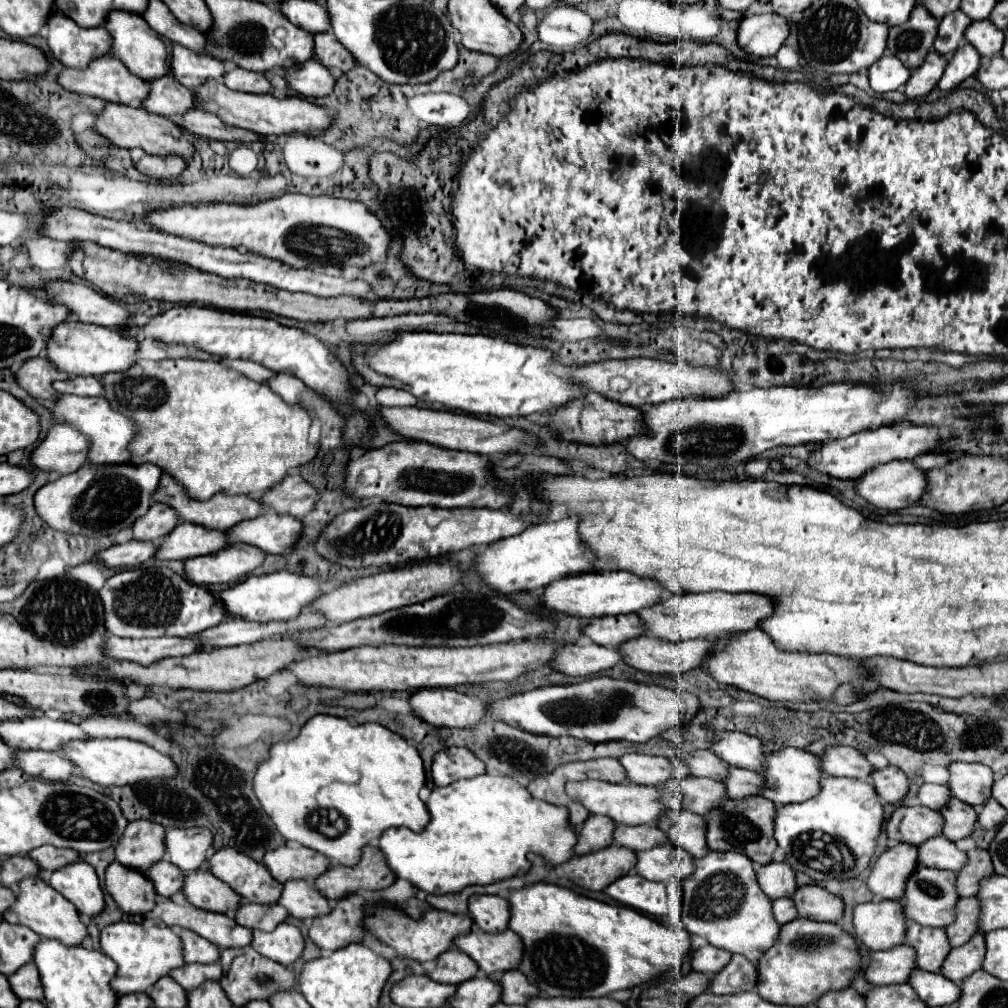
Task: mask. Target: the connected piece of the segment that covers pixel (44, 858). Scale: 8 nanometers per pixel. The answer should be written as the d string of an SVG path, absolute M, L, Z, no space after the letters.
M40 846L34 852L30 852L30 858L36 860L42 870L54 872L56 868L62 868L62 864L72 864L72 862L80 860L80 854L76 850L68 850L68 848Z

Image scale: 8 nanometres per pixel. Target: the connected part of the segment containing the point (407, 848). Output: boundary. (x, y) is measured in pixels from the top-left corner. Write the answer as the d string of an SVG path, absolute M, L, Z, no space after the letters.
M482 774L456 780L444 788L434 788L426 806L432 820L422 832L416 834L408 828L388 828L380 838L380 850L396 876L412 882L426 894L454 894L470 884L492 884L512 878L522 870L528 872L528 854L542 856L550 868L574 858L572 844L576 844L576 830L572 824L568 824L568 808L558 808L544 800L536 800L522 784L508 776Z

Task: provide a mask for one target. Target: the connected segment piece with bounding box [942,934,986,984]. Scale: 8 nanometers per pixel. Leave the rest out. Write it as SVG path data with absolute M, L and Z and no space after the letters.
M974 934L974 938L960 946L960 948L952 948L952 952L948 954L944 966L942 966L942 974L948 976L952 982L960 984L960 980L964 980L964 976L972 976L972 972L982 968L984 962L984 936Z

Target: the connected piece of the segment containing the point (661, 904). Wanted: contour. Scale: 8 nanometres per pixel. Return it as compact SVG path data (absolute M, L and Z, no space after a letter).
M626 874L606 888L616 902L650 916L668 914L668 890L662 882L650 882L638 874Z

